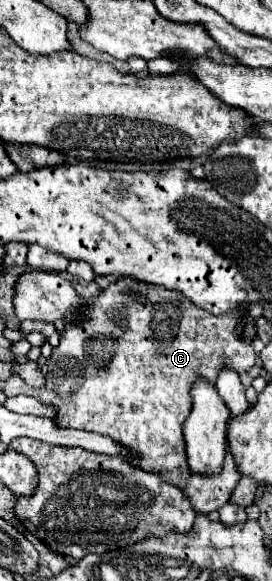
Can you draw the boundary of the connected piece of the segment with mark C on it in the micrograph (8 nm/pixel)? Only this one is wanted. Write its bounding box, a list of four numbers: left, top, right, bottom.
[30,277,254,489]

